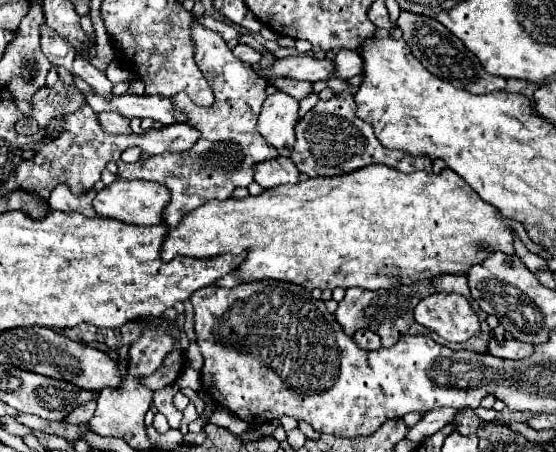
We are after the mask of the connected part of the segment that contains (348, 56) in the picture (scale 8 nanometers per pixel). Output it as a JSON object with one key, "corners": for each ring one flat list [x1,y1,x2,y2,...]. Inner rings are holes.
{"corners":[[339,50,337,52,335,74,331,74,331,78,349,80,361,72,363,72,363,60,359,54,355,54,355,50]]}

